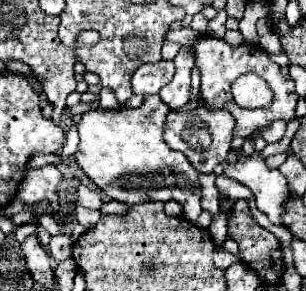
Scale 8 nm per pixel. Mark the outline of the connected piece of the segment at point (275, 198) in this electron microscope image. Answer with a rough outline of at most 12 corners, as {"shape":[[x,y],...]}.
{"shape":[[259,153],[241,155],[225,175],[247,185],[257,207],[281,225],[287,179]]}

